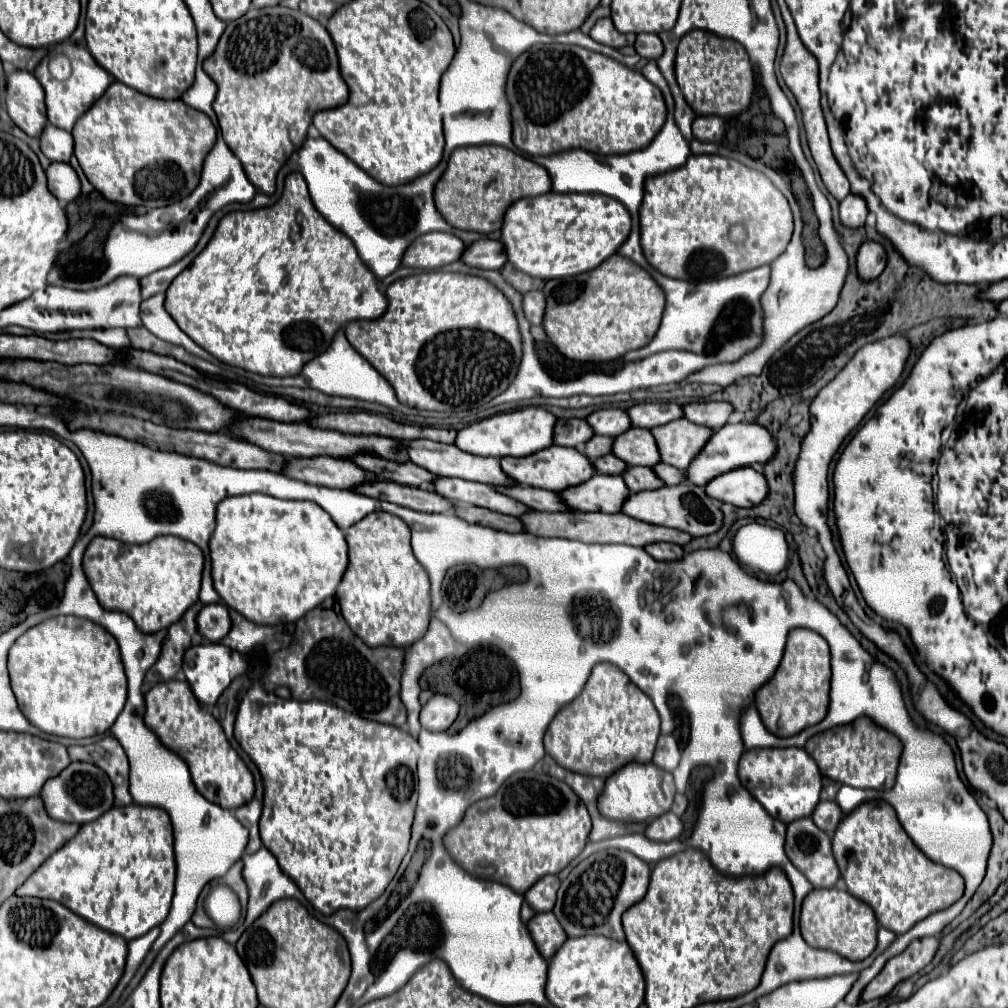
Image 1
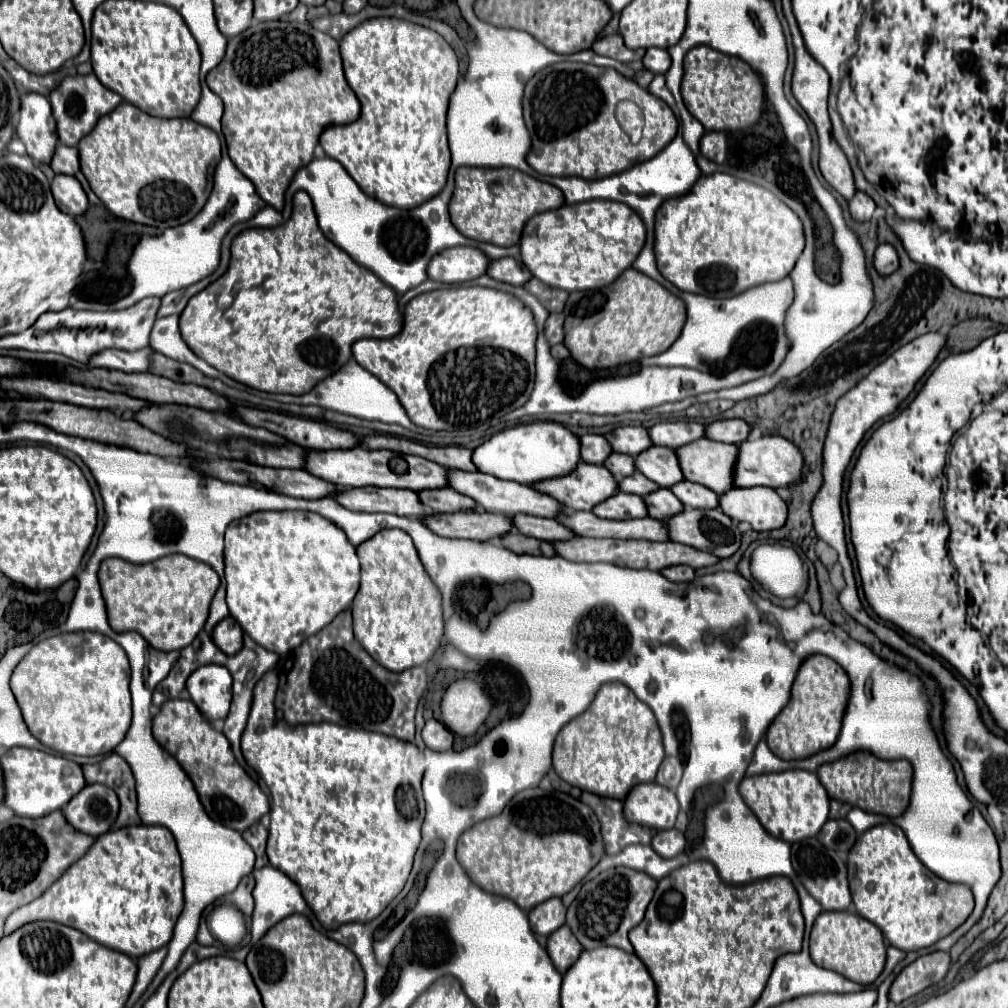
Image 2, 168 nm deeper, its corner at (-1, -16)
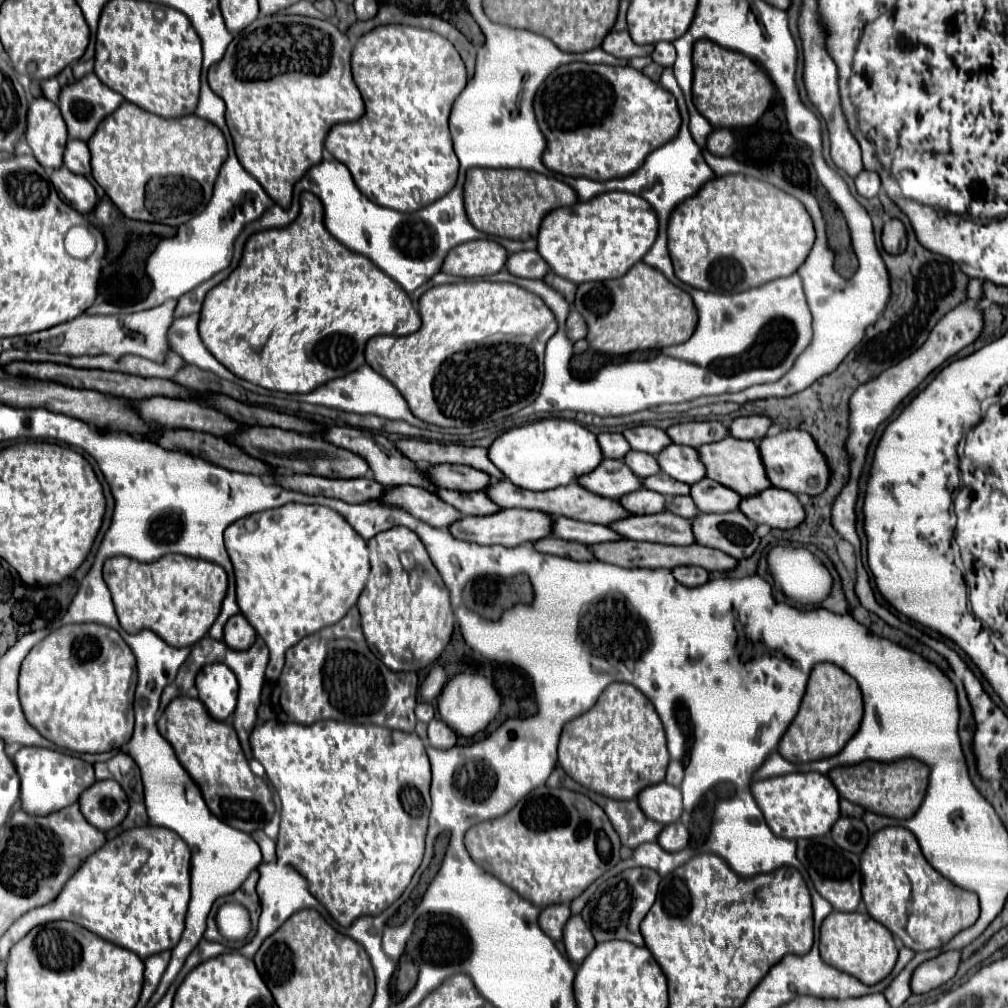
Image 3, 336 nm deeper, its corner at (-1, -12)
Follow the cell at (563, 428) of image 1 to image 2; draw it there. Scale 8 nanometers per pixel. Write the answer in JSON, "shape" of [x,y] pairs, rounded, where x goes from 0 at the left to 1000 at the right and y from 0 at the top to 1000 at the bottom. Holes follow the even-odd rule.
{"shape":[[[580,431],[576,433],[576,454],[584,460],[598,460],[608,444],[602,440],[600,433]]]}

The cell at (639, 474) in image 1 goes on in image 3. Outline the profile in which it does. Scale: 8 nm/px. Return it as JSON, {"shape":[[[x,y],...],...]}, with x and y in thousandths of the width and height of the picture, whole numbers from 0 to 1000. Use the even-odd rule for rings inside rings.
{"shape":[[[670,492],[670,494],[664,494],[660,506],[668,508],[672,512],[678,512],[678,514],[686,514],[686,512],[691,510],[691,504],[689,504],[686,492]]]}

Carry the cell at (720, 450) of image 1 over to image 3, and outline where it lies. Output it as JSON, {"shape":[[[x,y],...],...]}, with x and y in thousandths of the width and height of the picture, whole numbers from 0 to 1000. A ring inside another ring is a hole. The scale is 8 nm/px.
{"shape":[[[777,427],[771,433],[759,433],[753,438],[753,450],[759,462],[759,470],[767,482],[783,486],[787,490],[795,488],[803,492],[809,492],[818,486],[822,464],[818,464],[818,458],[814,456],[814,448],[811,448],[811,442],[807,440],[807,435],[801,429]]]}

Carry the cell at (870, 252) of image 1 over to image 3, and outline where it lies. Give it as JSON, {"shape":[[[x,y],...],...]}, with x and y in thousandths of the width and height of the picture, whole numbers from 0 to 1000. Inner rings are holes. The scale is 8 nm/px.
{"shape":[[[884,218],[876,224],[876,234],[874,234],[874,242],[876,242],[876,248],[880,252],[894,252],[896,250],[896,238],[900,242],[900,236],[898,236],[898,224],[892,220],[892,218]]]}

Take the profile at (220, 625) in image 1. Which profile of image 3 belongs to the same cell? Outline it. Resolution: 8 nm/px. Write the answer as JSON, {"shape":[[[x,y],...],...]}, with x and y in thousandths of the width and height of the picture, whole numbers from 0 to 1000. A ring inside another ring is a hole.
{"shape":[[[233,609],[225,615],[221,635],[223,635],[223,639],[227,639],[227,643],[243,645],[253,637],[253,633],[255,633],[255,629],[253,629],[251,621],[245,619],[241,609]]]}

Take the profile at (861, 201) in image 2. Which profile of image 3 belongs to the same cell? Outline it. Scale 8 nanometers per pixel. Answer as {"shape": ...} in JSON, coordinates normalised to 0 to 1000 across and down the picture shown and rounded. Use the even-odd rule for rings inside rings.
{"shape":[[[854,171],[848,177],[848,187],[856,196],[868,196],[872,190],[872,173],[870,171]]]}

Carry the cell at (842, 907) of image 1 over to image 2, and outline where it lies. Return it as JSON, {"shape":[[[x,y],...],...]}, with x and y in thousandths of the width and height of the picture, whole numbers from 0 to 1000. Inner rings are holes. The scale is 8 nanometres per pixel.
{"shape":[[[816,905],[811,909],[807,923],[805,923],[805,933],[803,933],[803,944],[805,950],[811,958],[832,964],[834,968],[852,974],[856,978],[866,976],[870,968],[878,960],[880,952],[880,942],[876,935],[876,925],[858,913],[852,907],[844,905]]]}

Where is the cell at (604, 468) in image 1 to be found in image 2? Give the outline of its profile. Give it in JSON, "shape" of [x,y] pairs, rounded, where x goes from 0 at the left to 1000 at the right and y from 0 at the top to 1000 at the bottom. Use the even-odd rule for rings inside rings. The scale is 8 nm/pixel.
{"shape":[[[630,468],[628,472],[622,472],[622,474],[618,474],[618,476],[614,478],[614,486],[624,488],[624,490],[642,492],[642,490],[646,490],[646,488],[654,486],[654,482],[652,482],[652,480],[648,480],[648,478],[644,478],[644,476],[642,476],[640,472],[636,472],[634,468]]]}

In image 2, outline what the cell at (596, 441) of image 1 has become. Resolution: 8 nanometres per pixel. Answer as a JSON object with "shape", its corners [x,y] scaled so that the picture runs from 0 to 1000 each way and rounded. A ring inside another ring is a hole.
{"shape":[[[608,448],[602,456],[600,456],[600,464],[604,468],[608,468],[608,472],[612,476],[618,476],[622,472],[626,472],[630,468],[630,460],[628,460],[630,452],[624,452],[624,450],[612,450]]]}

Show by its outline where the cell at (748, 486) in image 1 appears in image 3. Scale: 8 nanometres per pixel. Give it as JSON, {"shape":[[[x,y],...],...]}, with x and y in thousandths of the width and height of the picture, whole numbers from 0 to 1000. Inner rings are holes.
{"shape":[[[767,482],[753,488],[751,492],[735,494],[733,506],[749,520],[761,520],[775,526],[789,524],[799,514],[791,492]]]}

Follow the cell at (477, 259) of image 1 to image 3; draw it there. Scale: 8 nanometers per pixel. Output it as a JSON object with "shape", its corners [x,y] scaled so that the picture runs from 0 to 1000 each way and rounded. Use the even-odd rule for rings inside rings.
{"shape":[[[511,250],[503,256],[501,268],[515,276],[539,276],[545,264],[535,256],[533,250]]]}

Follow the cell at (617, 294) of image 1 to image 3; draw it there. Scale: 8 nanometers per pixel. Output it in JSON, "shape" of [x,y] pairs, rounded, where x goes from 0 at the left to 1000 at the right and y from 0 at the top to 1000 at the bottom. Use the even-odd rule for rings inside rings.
{"shape":[[[632,260],[616,276],[574,282],[568,306],[578,313],[582,321],[580,337],[584,339],[584,347],[594,351],[622,351],[628,347],[644,347],[644,345],[660,345],[660,343],[676,341],[688,331],[691,321],[691,308],[688,304],[686,294],[674,284],[666,282],[658,272],[654,272],[650,266],[642,264],[640,260]]]}

